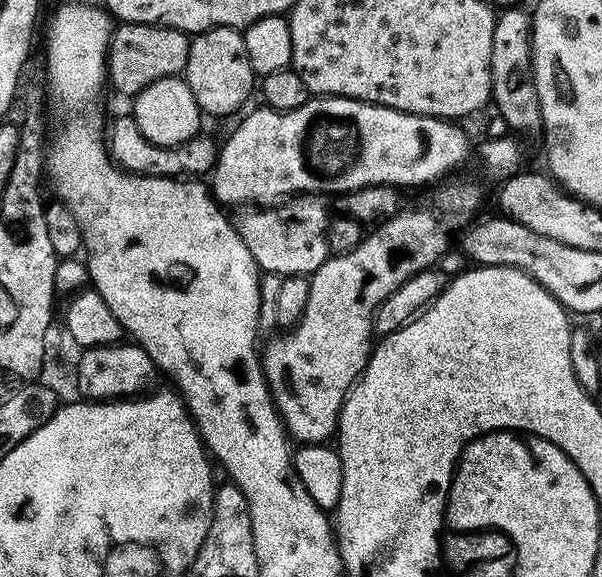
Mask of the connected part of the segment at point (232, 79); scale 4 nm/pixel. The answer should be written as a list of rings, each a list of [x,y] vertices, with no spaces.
[[[218,25],[195,34],[190,40],[188,61],[182,75],[205,116],[234,114],[247,101],[253,87],[255,90],[256,74],[246,57],[247,48],[242,34],[241,30]]]

